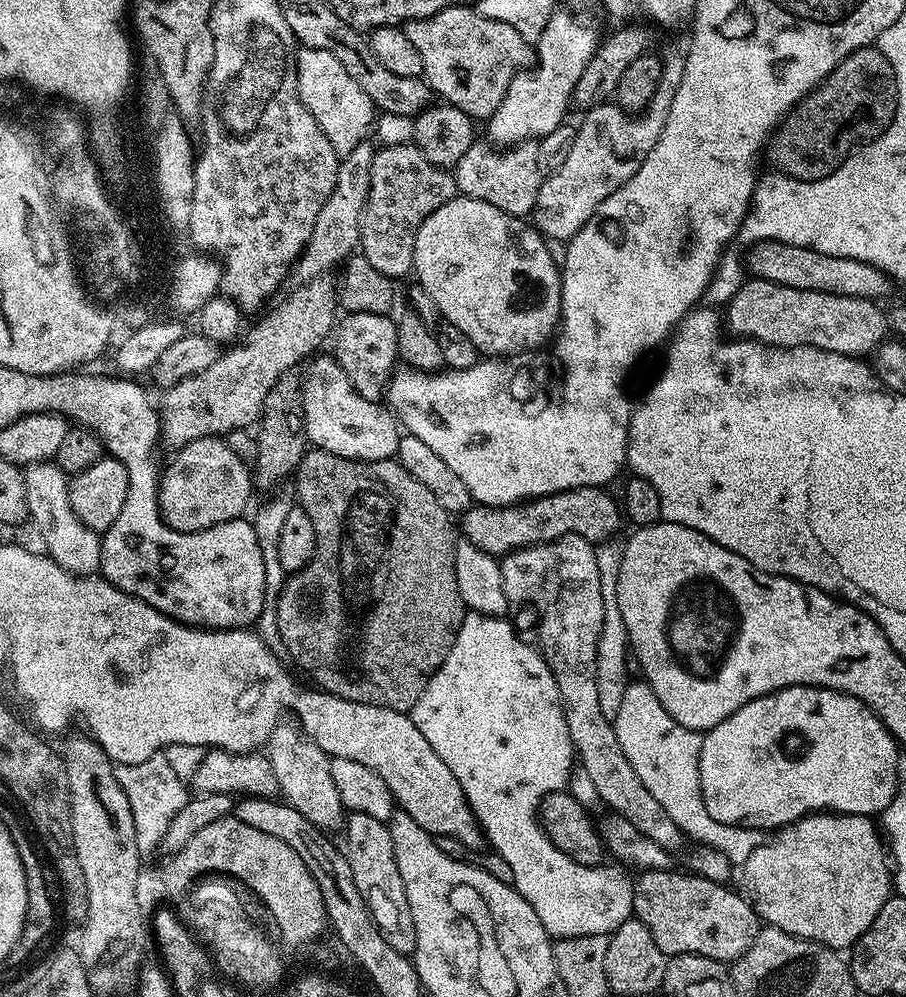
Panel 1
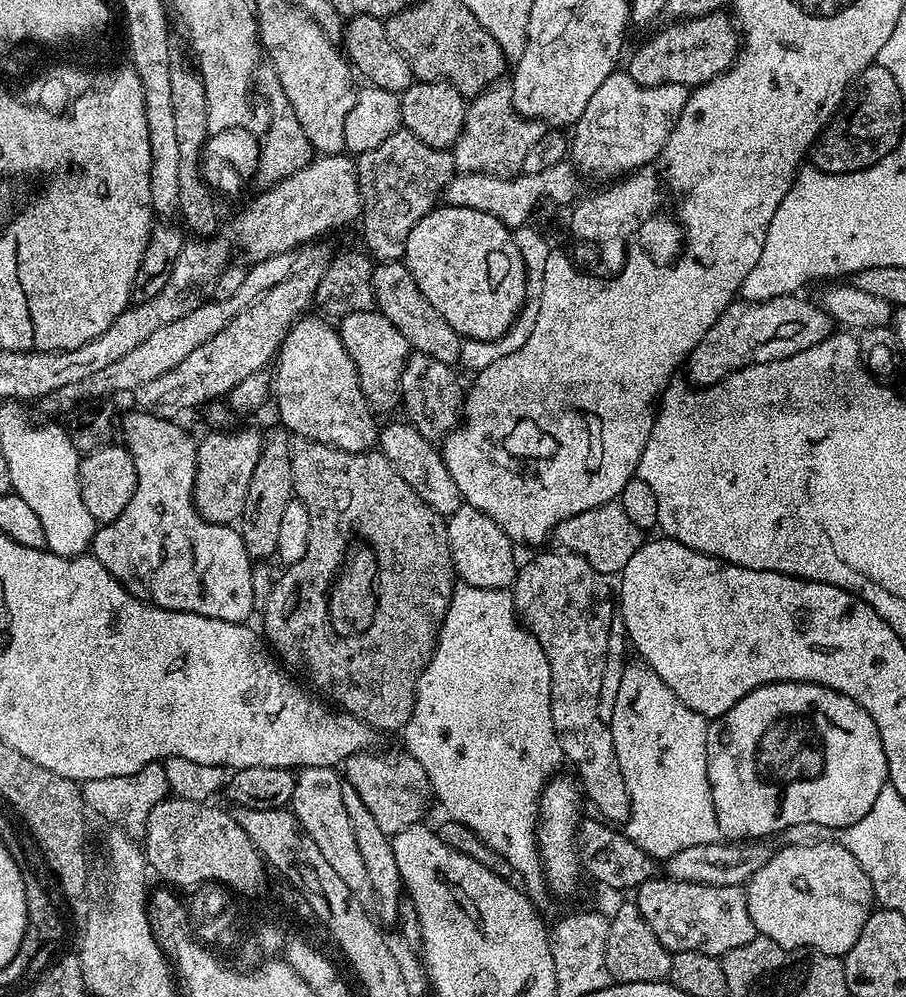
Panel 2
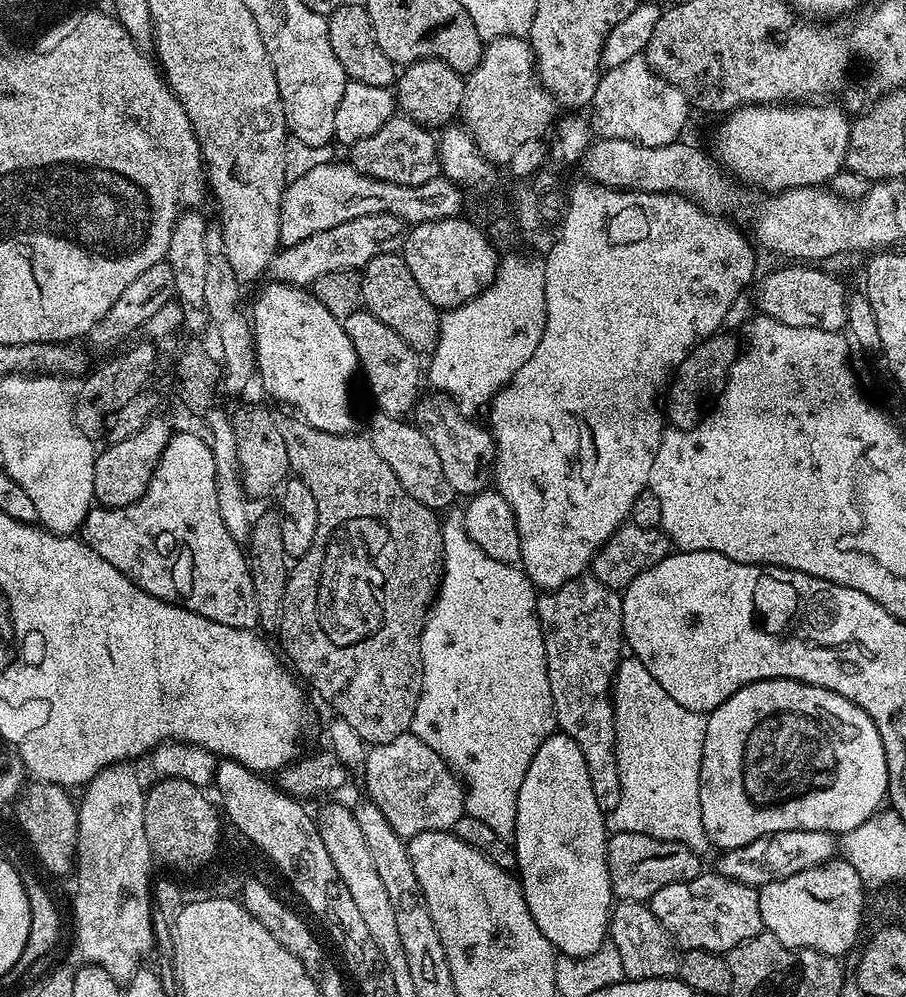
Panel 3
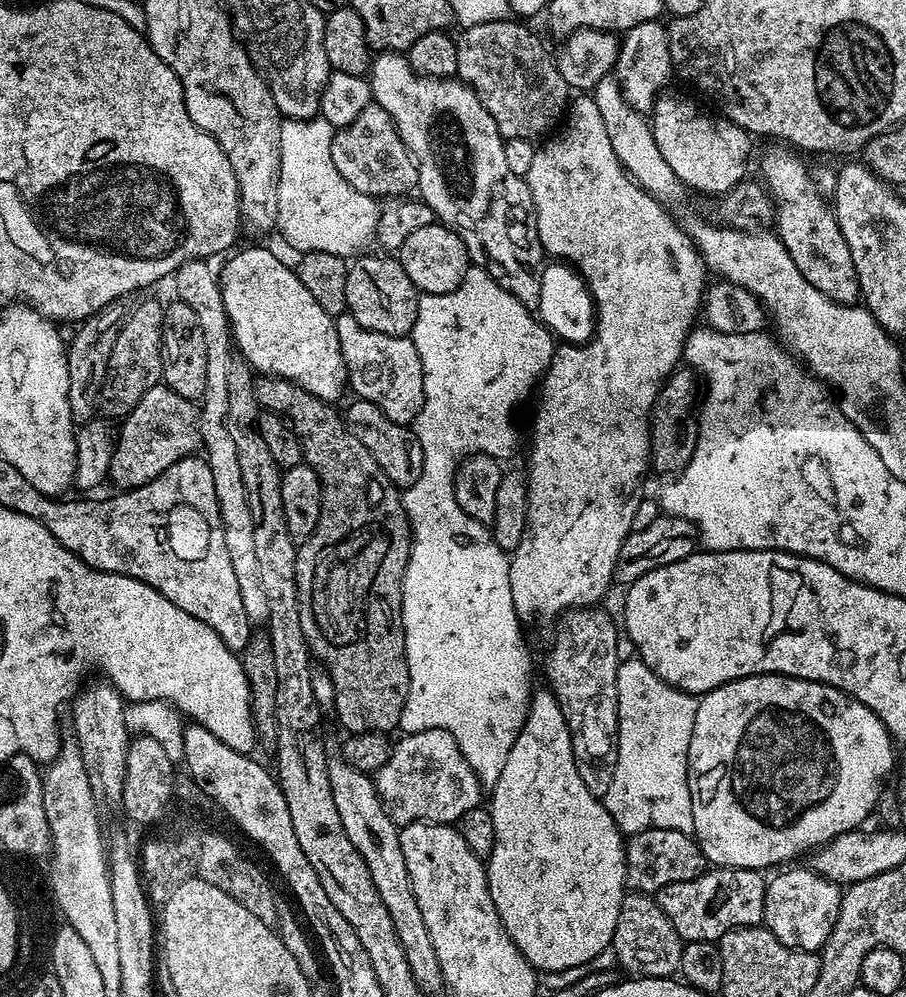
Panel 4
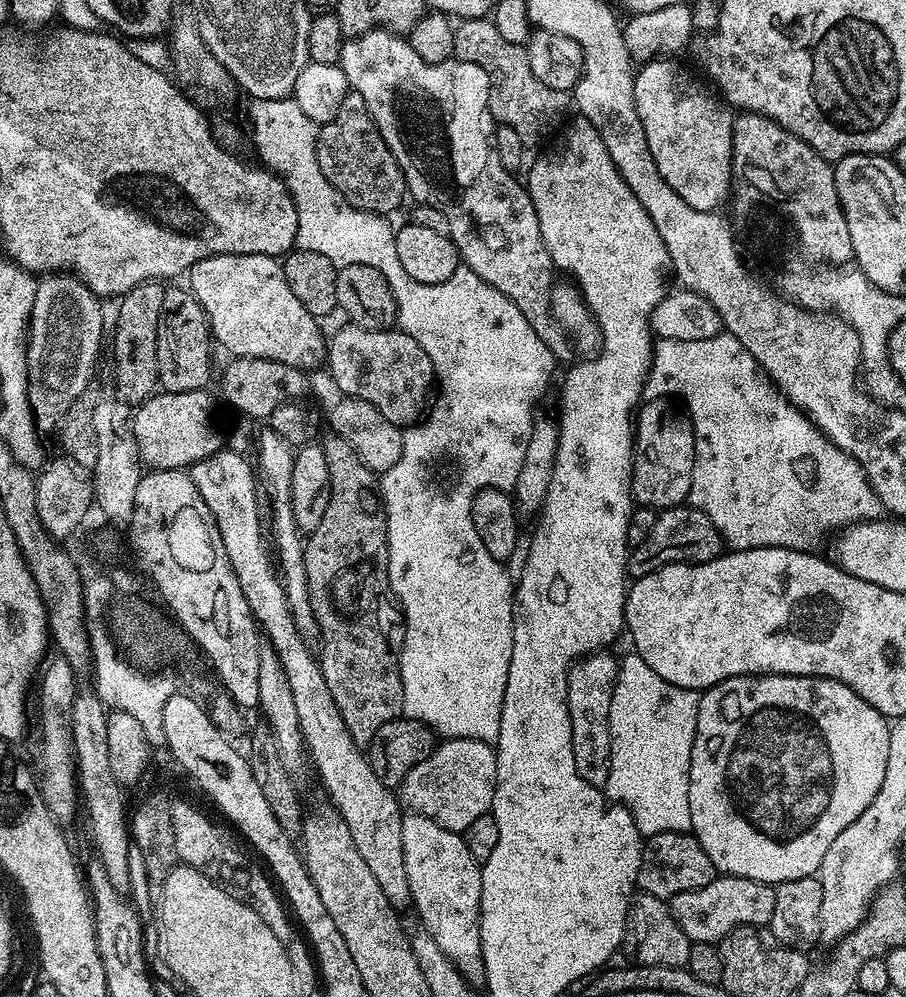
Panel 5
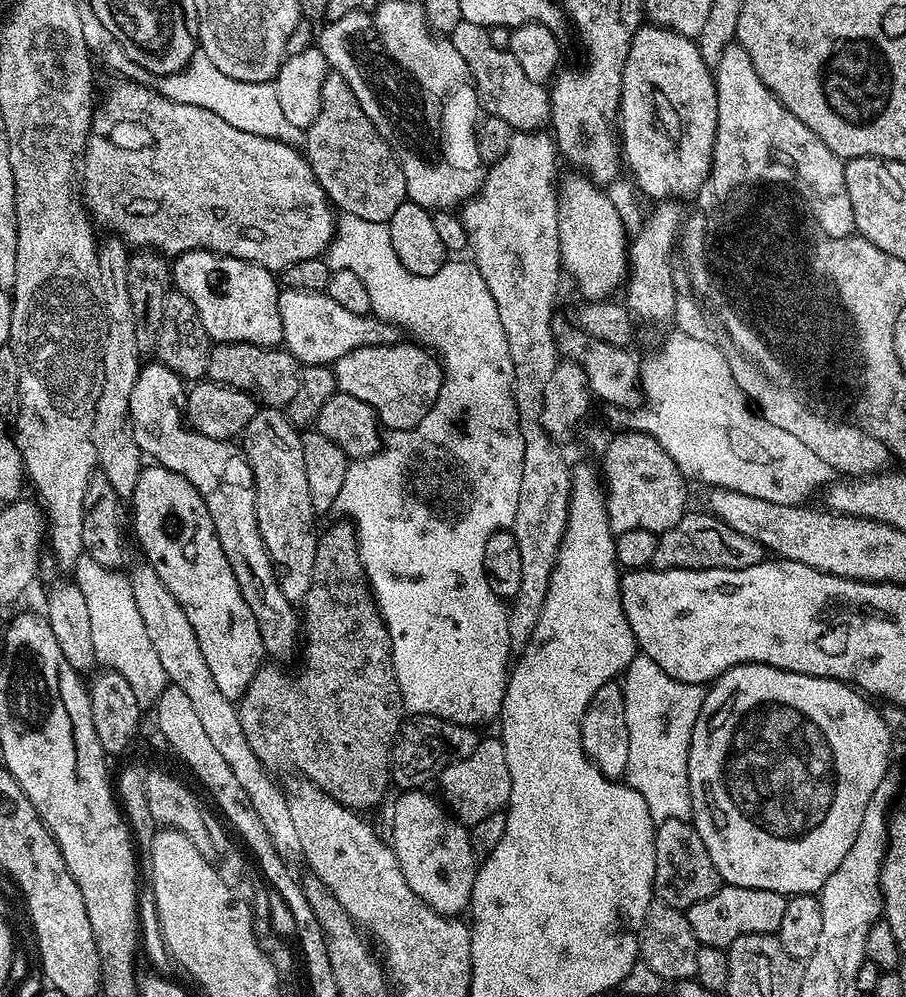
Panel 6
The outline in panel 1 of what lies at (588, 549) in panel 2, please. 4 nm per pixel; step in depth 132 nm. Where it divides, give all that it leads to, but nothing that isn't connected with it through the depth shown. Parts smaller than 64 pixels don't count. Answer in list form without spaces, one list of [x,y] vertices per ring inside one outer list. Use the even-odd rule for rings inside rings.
[[[603,487],[575,488],[553,496],[538,496],[535,500],[526,500],[523,504],[510,508],[491,508],[485,504],[476,504],[459,517],[458,528],[462,536],[462,531],[464,531],[463,539],[467,543],[478,546],[478,550],[482,550],[486,554],[503,558],[516,548],[529,548],[535,544],[552,544],[558,538],[570,534],[578,534],[596,546],[601,542],[611,541],[615,537],[612,535],[619,530],[620,520],[622,521],[621,507],[618,505],[617,499],[615,502],[611,494],[608,493],[608,490]]]

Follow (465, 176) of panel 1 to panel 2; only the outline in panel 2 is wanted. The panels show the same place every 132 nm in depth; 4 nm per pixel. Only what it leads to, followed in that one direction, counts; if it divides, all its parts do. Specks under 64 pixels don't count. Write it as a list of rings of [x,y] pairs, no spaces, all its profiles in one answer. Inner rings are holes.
[[[493,86],[487,92],[471,97],[464,129],[451,149],[460,172],[481,172],[497,178],[512,178],[523,169],[526,154],[546,131],[539,120],[529,120],[516,113],[511,87]]]

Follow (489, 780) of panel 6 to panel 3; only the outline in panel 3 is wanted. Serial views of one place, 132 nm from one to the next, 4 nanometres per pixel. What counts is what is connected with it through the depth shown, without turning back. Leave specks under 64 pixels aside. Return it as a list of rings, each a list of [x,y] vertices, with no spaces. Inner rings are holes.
[[[411,734],[394,738],[385,744],[373,744],[367,749],[367,756],[362,765],[364,784],[368,787],[367,799],[376,804],[378,810],[386,816],[386,822],[400,836],[411,838],[423,832],[447,832],[455,829],[458,818],[466,815],[464,811],[465,787],[448,763],[430,746]]]

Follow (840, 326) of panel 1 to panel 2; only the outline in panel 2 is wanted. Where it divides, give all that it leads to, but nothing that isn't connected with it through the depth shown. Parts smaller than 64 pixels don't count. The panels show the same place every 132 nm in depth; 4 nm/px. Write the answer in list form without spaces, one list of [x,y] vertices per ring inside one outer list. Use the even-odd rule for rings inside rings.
[[[784,295],[756,303],[740,298],[729,304],[727,310],[714,322],[714,326],[702,334],[702,342],[698,342],[698,346],[694,346],[688,356],[686,369],[693,385],[709,388],[739,368],[790,358],[833,335],[834,321],[819,303],[812,301],[811,304],[800,296]]]

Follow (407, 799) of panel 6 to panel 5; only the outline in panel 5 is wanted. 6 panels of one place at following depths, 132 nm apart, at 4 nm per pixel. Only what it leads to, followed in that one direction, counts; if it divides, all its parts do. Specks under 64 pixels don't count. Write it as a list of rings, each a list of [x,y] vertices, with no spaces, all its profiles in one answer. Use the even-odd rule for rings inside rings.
[[[408,814],[402,822],[402,854],[406,862],[406,878],[410,882],[411,903],[414,908],[416,904],[416,912],[425,924],[421,925],[469,981],[479,981],[484,975],[484,959],[480,945],[481,865],[472,857],[470,850],[466,850],[463,835],[446,830],[437,820]]]

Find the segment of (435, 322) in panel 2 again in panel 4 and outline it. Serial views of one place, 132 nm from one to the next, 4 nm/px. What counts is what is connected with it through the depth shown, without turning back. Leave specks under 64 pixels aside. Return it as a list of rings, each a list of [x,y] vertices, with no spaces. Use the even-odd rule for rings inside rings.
[[[360,254],[348,265],[346,274],[346,311],[366,330],[391,336],[408,336],[418,314],[418,293],[399,259],[392,254]]]

